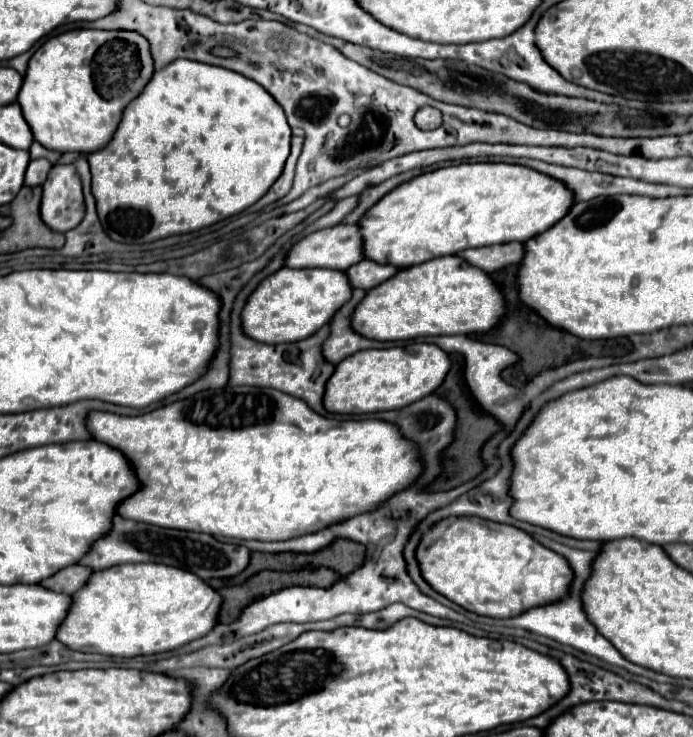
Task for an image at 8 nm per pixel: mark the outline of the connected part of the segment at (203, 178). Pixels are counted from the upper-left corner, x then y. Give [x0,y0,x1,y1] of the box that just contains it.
[88,60,290,244]

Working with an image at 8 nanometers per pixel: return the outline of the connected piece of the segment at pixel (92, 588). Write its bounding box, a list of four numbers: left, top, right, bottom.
[56,564,222,658]

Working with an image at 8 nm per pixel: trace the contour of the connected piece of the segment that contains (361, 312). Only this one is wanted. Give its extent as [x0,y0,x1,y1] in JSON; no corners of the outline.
[350,242,524,342]

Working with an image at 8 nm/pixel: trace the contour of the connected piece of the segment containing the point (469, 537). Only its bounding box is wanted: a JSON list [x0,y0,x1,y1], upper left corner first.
[416,516,570,618]

